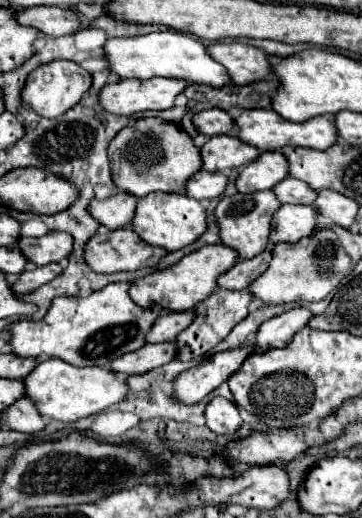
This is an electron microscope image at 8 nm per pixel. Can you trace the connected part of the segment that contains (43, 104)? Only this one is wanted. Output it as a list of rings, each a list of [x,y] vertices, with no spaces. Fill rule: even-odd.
[[[51,61],[37,67],[29,75],[27,85],[23,87],[23,101],[29,103],[35,109],[35,113],[39,113],[41,117],[49,117],[49,119],[59,117],[77,105],[77,101],[91,87],[91,83],[93,83],[91,73],[85,71],[81,65],[77,65],[75,61]]]

